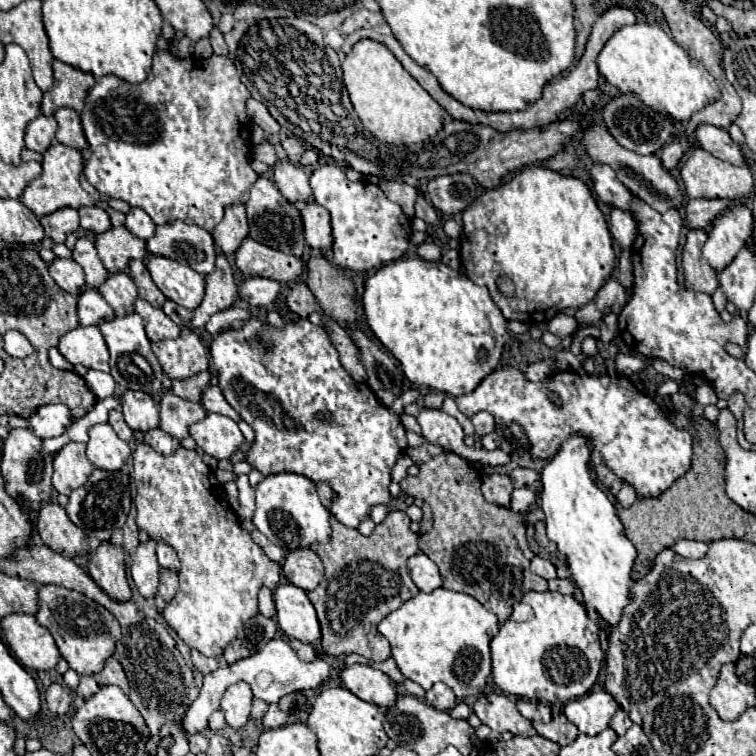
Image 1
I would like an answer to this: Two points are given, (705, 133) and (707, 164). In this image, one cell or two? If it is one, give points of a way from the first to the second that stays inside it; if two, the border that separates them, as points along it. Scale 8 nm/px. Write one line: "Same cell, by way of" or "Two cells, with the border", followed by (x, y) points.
Two cells, with the border (696, 146), (702, 147), (704, 150), (712, 153), (717, 159), (727, 161), (731, 165), (749, 168)

